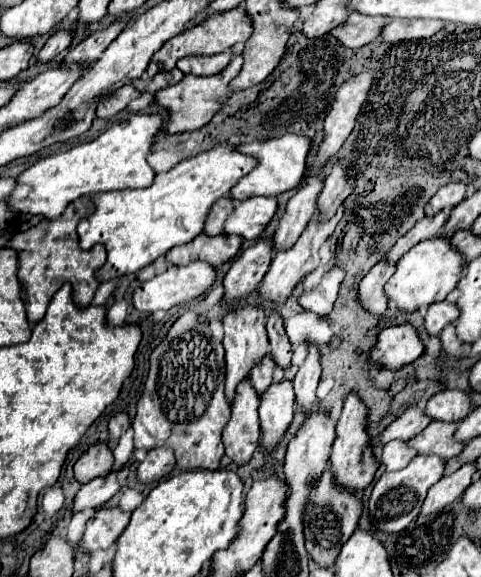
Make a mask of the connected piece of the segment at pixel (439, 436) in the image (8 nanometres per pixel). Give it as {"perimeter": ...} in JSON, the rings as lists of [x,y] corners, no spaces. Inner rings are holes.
{"perimeter":[[[431,421],[417,437],[413,437],[407,445],[417,451],[417,455],[439,455],[441,459],[449,459],[449,447],[451,457],[459,455],[465,447],[463,443],[453,441],[453,433],[457,429],[457,423],[443,423],[443,421]]]}

